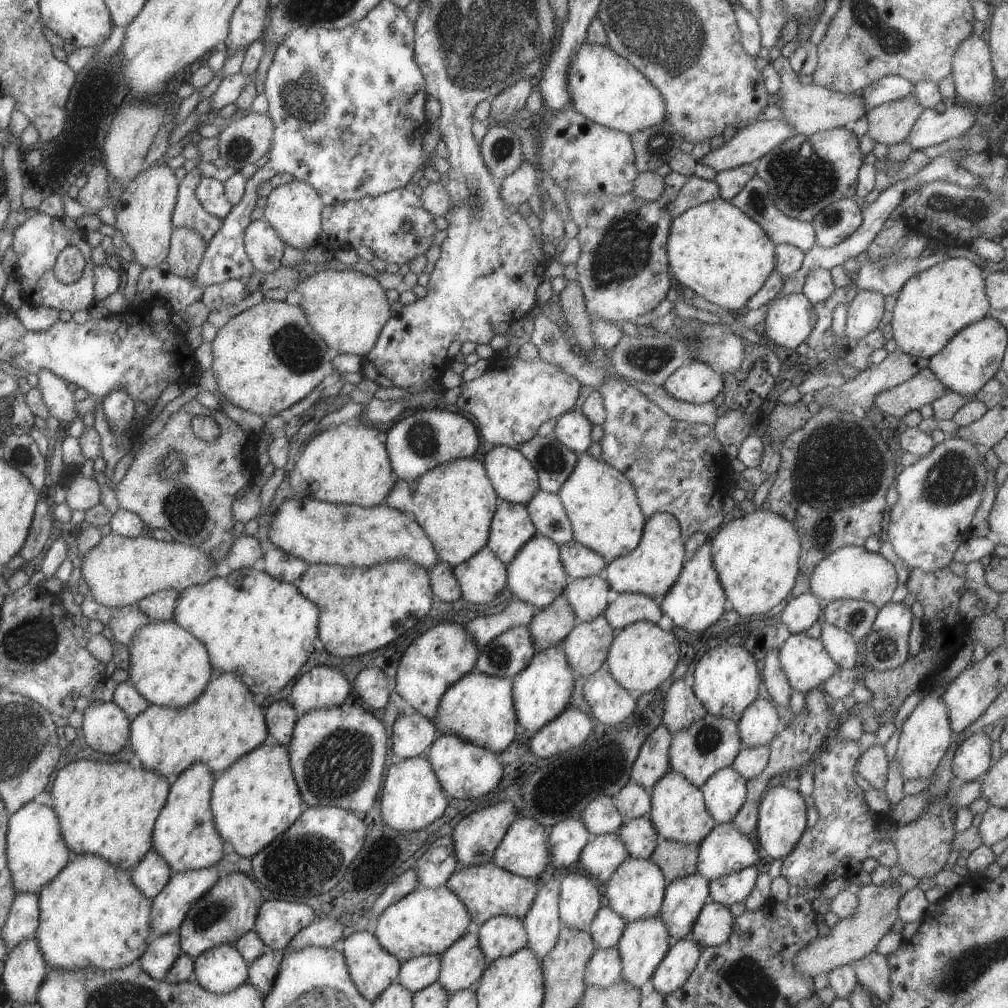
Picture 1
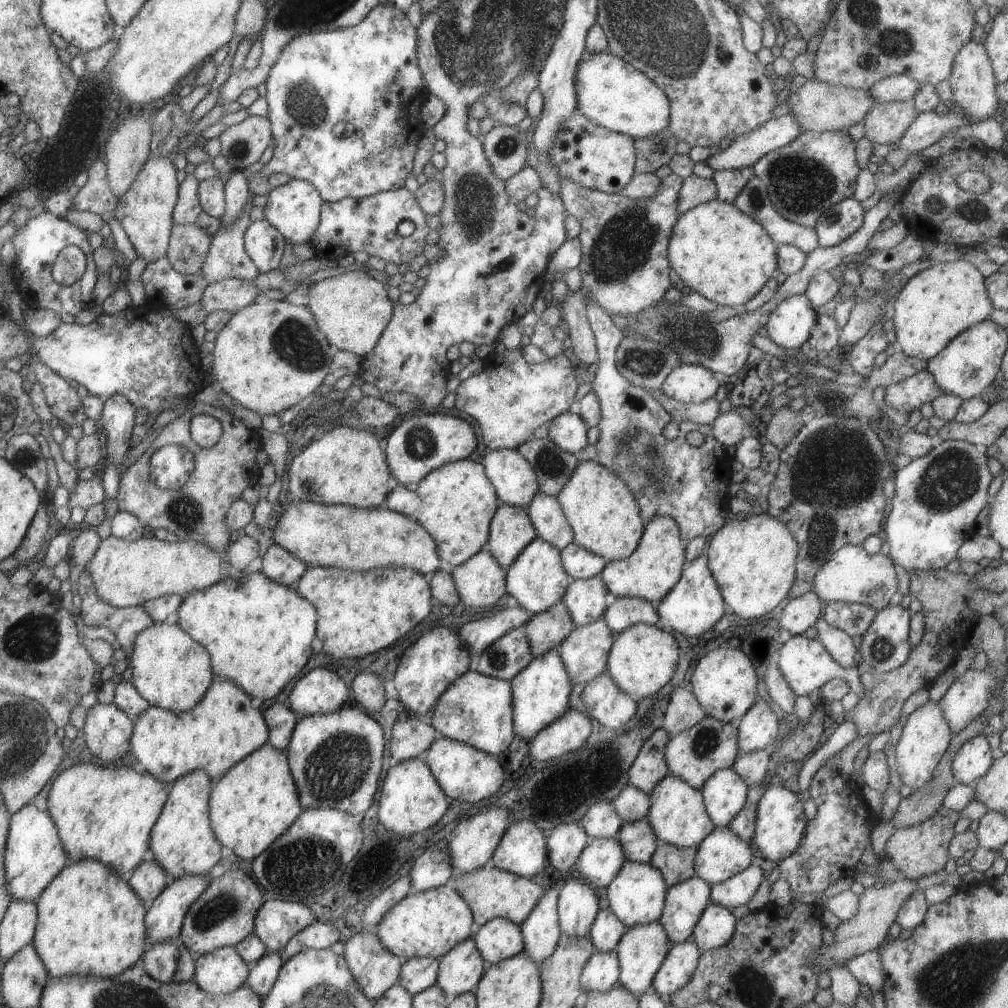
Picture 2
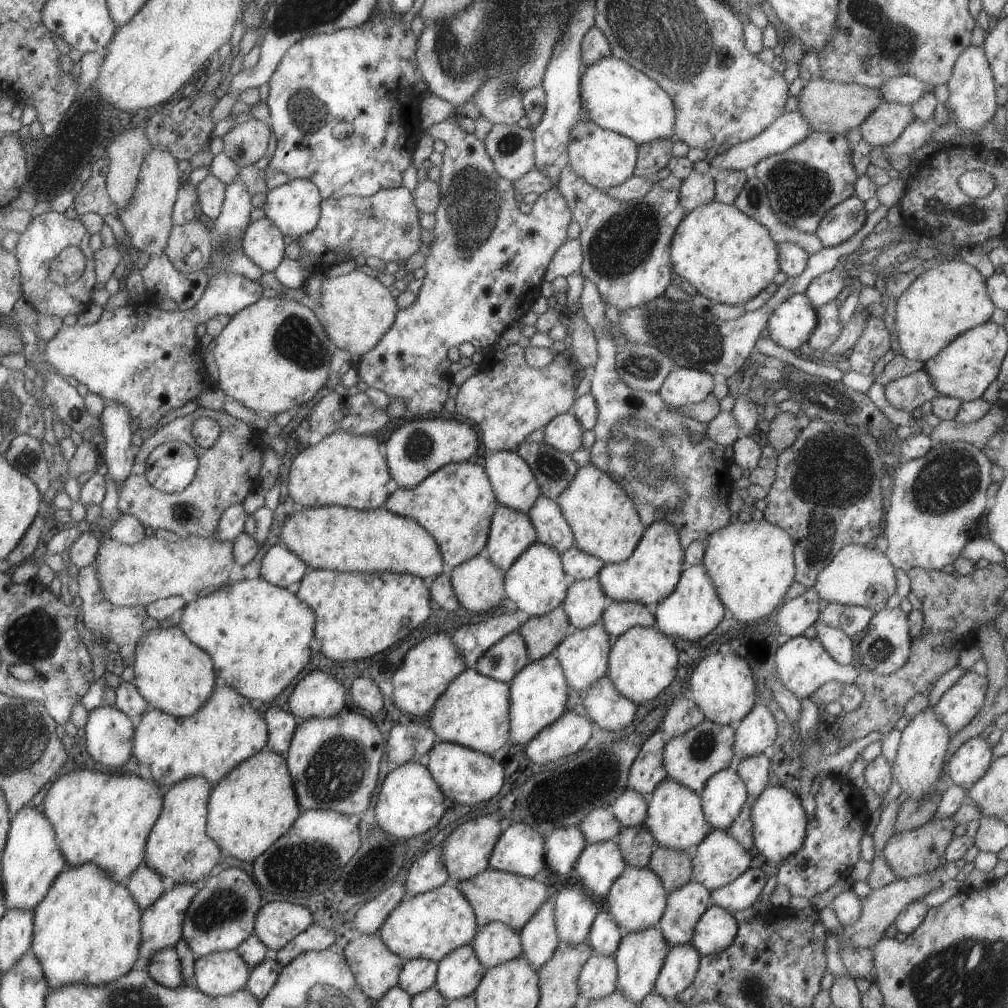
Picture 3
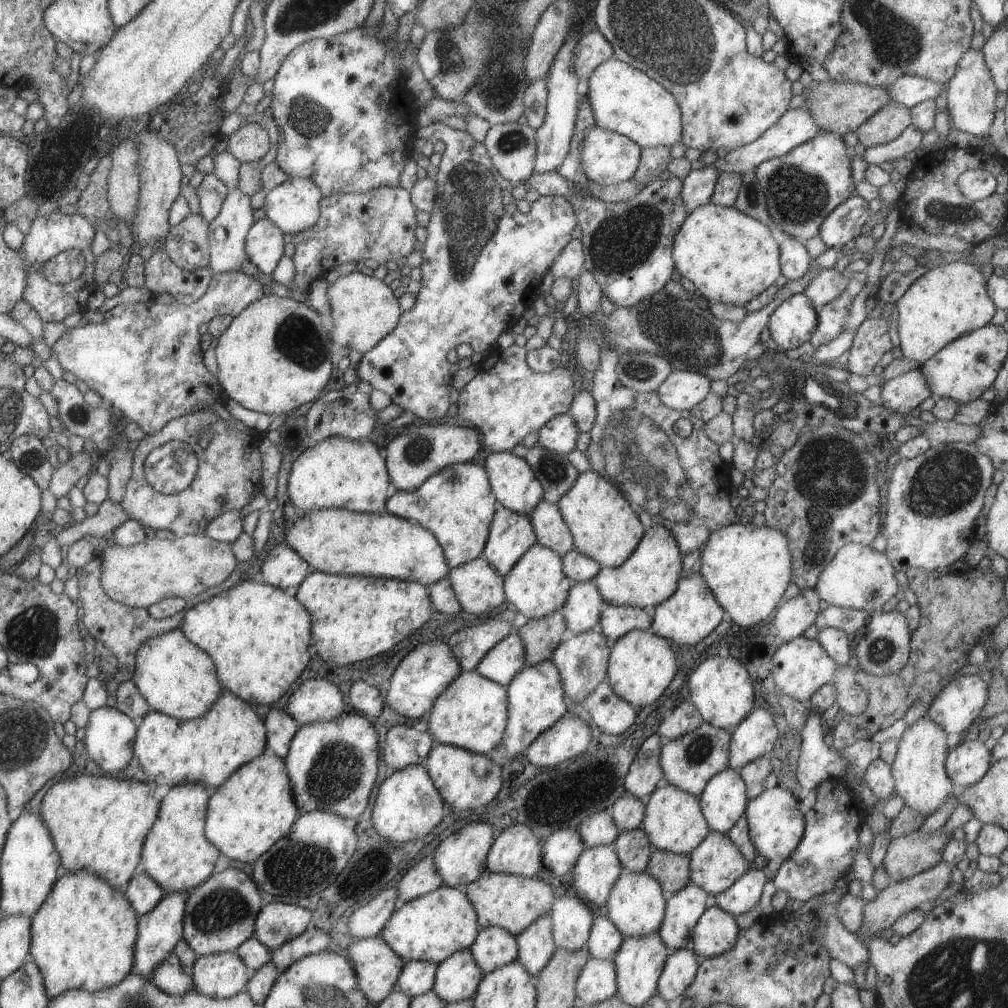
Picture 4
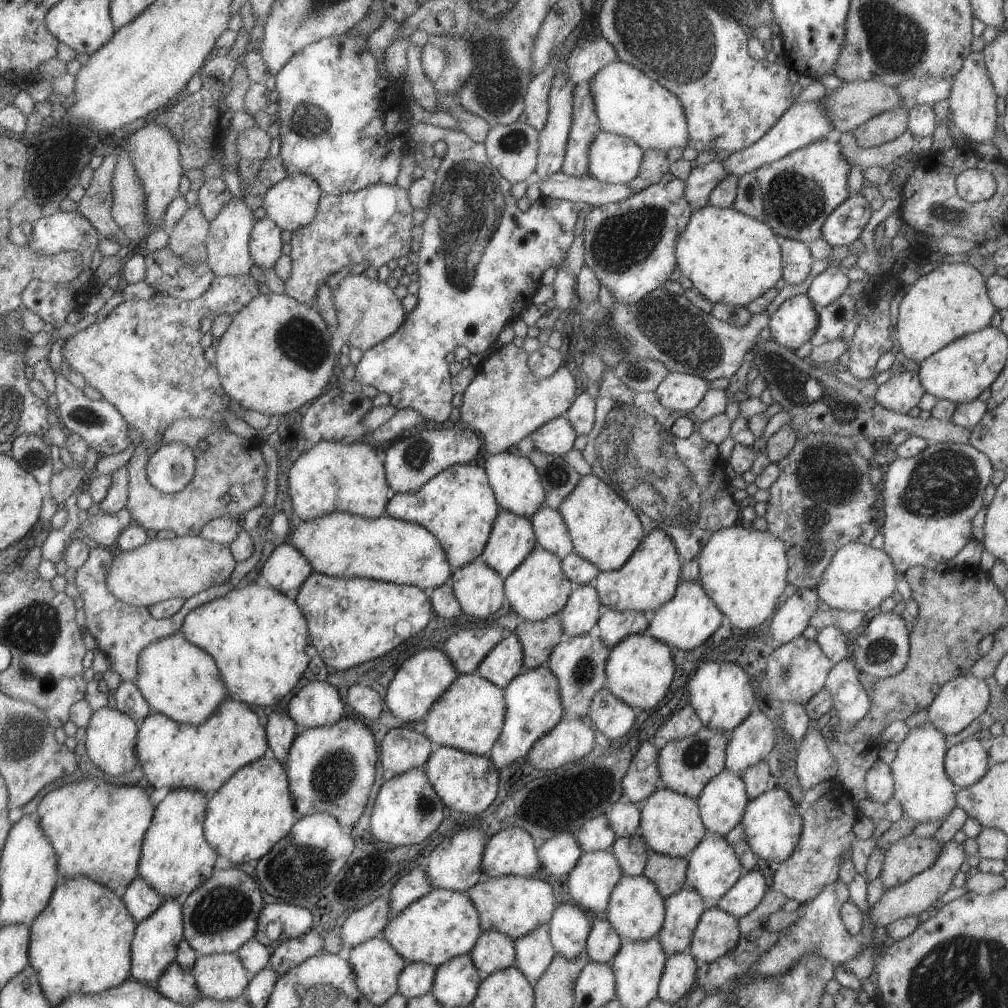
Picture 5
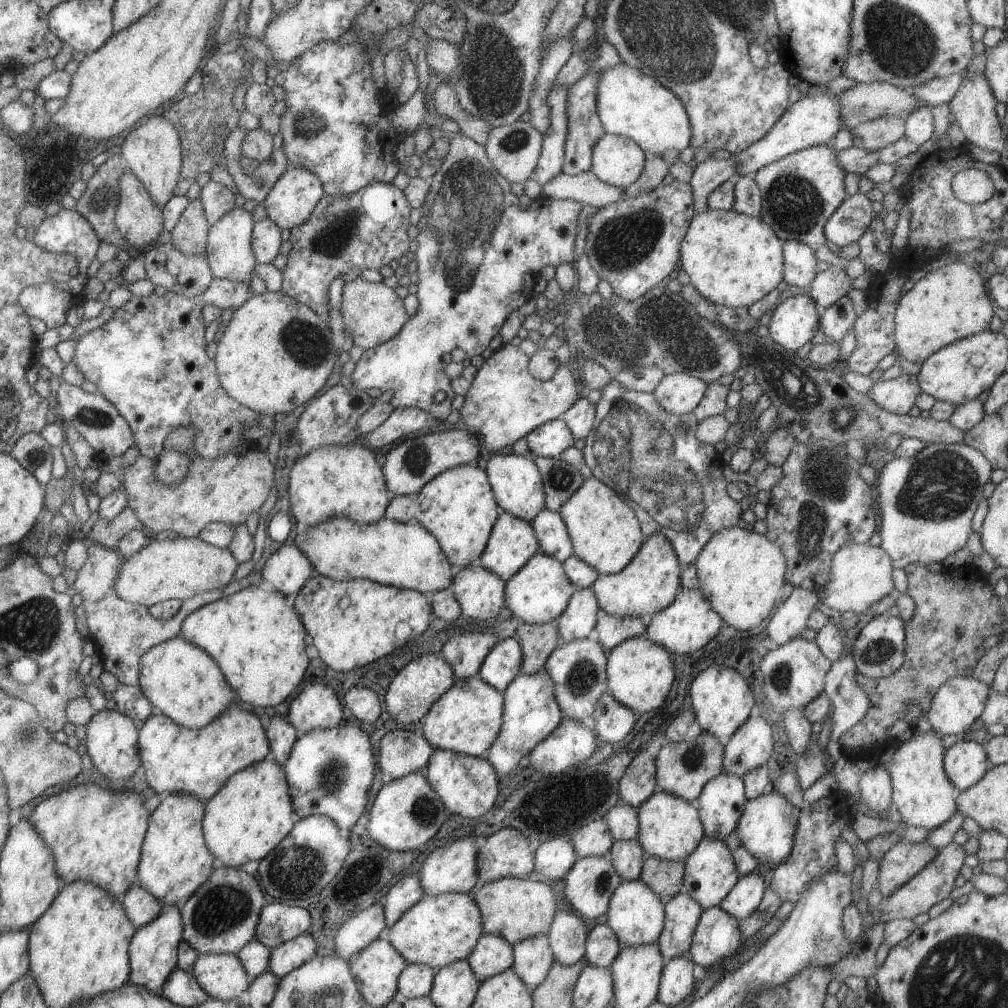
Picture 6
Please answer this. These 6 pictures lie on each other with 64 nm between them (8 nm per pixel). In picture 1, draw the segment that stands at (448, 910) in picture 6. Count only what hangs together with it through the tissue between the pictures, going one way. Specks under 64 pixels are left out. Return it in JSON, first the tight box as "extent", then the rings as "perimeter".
{"extent":[371,885,471,963],"perimeter":[[[419,885],[409,894],[389,904],[373,920],[371,929],[381,948],[402,963],[417,956],[440,955],[466,933],[465,928],[471,921],[461,900],[445,885],[427,888]]]}

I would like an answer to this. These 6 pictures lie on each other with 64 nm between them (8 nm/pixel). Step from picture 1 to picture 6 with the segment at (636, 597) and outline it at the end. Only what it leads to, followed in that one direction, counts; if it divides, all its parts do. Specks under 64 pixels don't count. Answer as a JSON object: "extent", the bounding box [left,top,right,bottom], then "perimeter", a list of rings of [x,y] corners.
{"extent":[594,609,646,652],"perimeter":[[[598,609],[596,614],[596,623],[594,626],[594,633],[596,638],[608,652],[617,644],[635,636],[642,636],[645,632],[646,626],[641,622],[641,618],[637,616],[611,616],[607,612]]]}

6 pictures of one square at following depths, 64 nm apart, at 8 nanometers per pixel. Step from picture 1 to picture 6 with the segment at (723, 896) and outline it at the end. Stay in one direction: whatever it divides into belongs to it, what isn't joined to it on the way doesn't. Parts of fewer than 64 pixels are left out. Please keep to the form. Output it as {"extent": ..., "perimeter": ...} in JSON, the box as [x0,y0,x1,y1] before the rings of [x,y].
{"extent":[718,872,765,920],"perimeter":[[[751,872],[737,880],[727,896],[719,902],[718,907],[733,918],[743,920],[757,908],[763,892],[765,892],[763,878],[761,875]]]}

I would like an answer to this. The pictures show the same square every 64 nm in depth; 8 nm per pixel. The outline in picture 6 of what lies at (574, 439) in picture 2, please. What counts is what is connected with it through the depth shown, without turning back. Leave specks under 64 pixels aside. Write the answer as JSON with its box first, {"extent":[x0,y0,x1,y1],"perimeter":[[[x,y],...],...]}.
{"extent":[525,418,574,457],"perimeter":[[[560,418],[534,428],[525,436],[531,456],[558,457],[565,448],[574,446],[574,438]]]}

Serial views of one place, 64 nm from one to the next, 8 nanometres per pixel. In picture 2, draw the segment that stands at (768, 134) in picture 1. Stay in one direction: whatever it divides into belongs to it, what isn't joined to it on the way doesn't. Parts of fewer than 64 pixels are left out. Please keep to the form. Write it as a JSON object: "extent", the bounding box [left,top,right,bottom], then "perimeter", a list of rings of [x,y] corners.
{"extent":[705,113,799,171],"perimeter":[[[787,113],[763,122],[759,128],[737,136],[726,149],[709,155],[705,162],[714,171],[739,170],[753,166],[764,154],[783,148],[799,136],[797,120]]]}

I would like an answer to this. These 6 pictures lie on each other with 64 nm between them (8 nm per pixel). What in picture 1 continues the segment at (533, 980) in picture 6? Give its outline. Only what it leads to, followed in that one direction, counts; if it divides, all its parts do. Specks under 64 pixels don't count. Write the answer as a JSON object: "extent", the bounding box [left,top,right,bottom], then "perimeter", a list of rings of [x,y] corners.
{"extent":[522,875,562,960],"perimeter":[[[555,875],[538,887],[539,890],[522,920],[527,938],[526,946],[540,960],[555,946],[562,921],[558,914],[558,876]]]}

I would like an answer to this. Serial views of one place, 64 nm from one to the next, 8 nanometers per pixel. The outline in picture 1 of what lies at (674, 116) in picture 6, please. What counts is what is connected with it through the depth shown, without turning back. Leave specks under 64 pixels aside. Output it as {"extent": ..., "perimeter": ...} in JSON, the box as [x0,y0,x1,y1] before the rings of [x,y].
{"extent":[567,41,666,135],"perimeter":[[[585,41],[571,56],[567,66],[567,94],[575,112],[601,126],[631,135],[661,124],[666,118],[663,98],[641,72],[606,44]]]}

